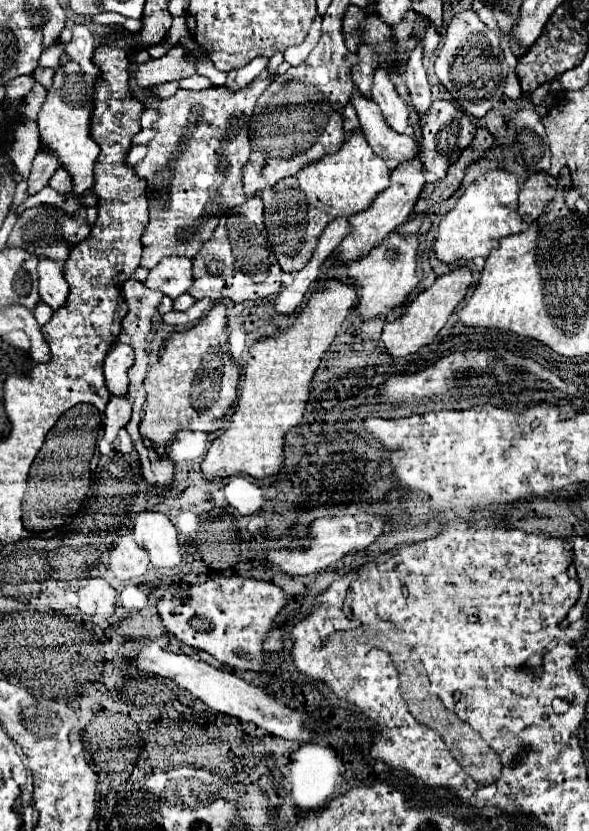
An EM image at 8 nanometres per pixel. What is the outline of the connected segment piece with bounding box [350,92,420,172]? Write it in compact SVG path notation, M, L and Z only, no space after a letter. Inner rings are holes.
M354 92L354 98L352 98L350 104L358 112L358 118L360 118L360 124L362 124L362 132L364 132L368 144L386 162L390 172L396 170L408 158L414 158L414 154L420 154L418 152L418 144L416 144L416 140L412 136L394 134L386 126L380 108L372 100L362 98L358 92Z

